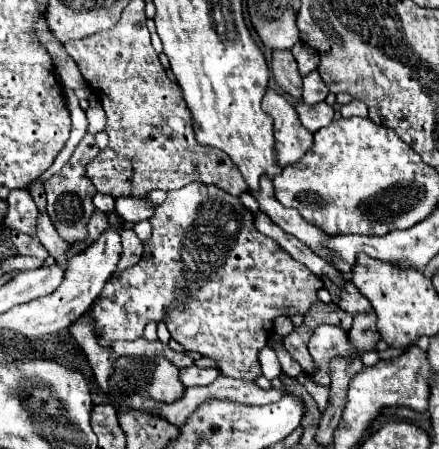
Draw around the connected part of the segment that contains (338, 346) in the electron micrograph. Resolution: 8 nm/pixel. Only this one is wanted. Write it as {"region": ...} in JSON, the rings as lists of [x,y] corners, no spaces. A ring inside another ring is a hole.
{"region":[[[318,325],[308,341],[308,351],[314,359],[314,373],[310,379],[316,385],[330,385],[330,361],[336,357],[358,355],[346,331],[336,325]]]}

